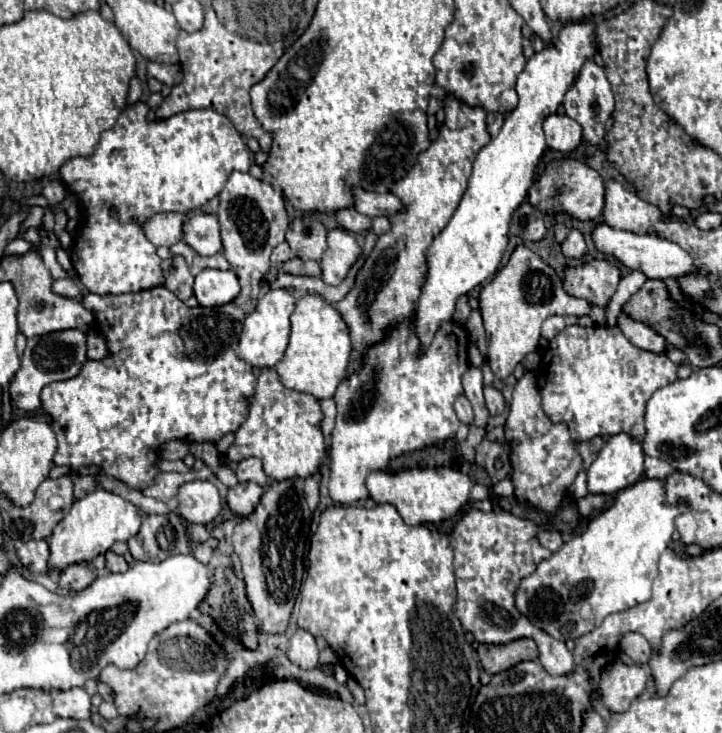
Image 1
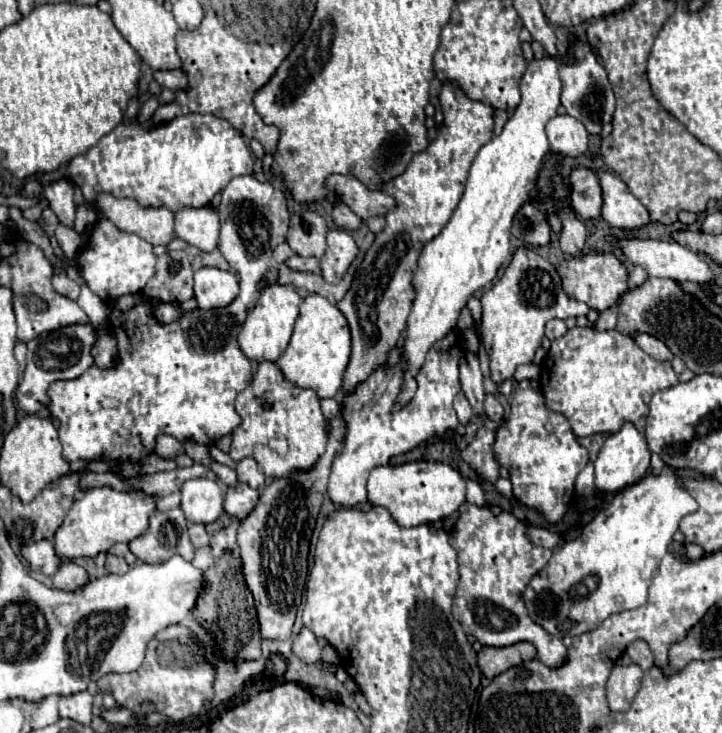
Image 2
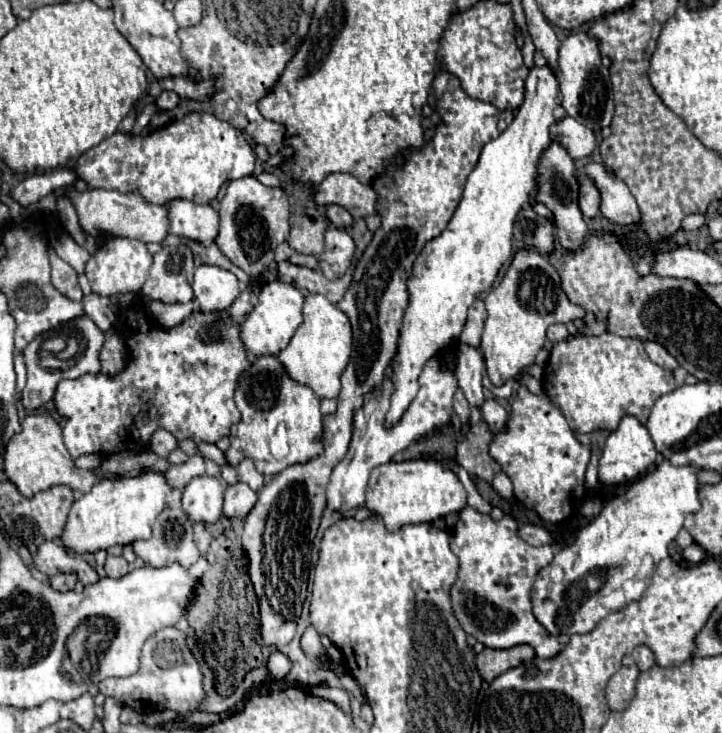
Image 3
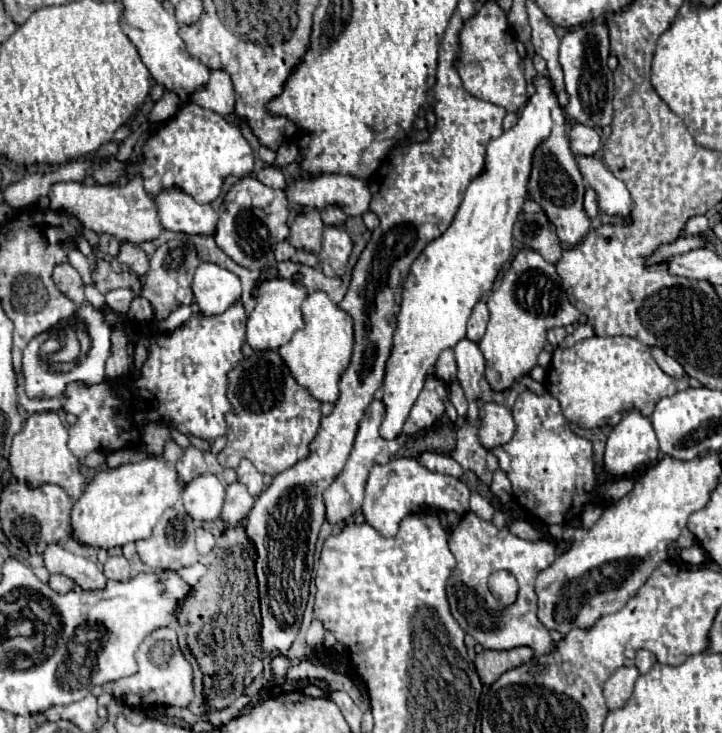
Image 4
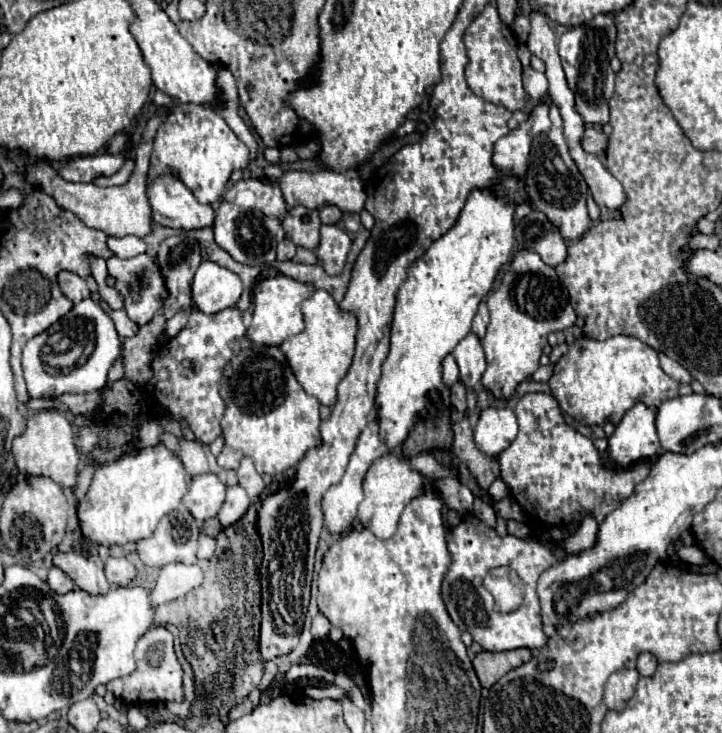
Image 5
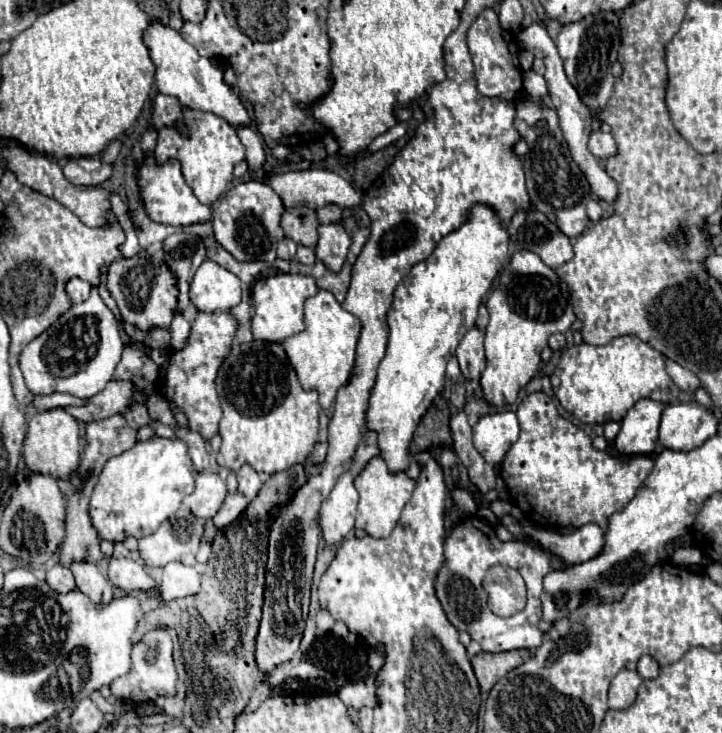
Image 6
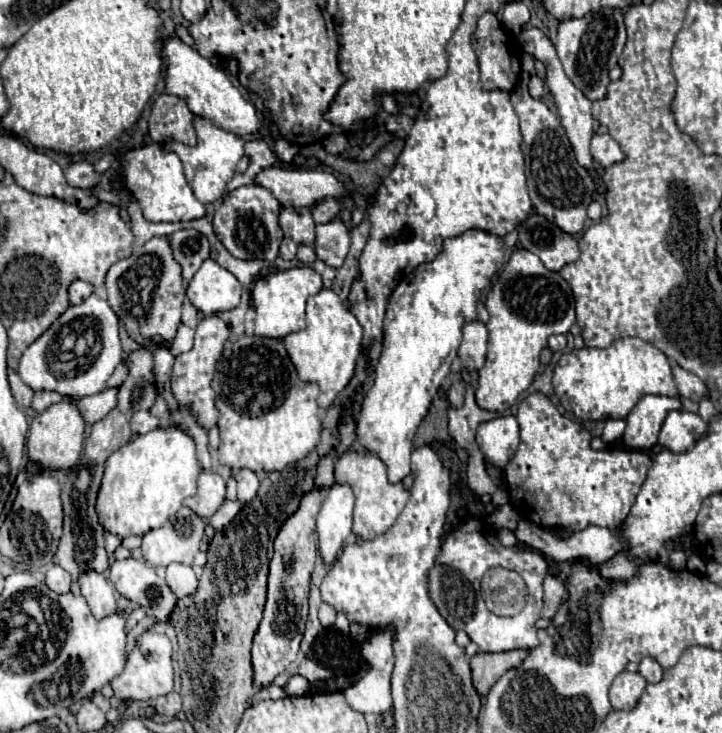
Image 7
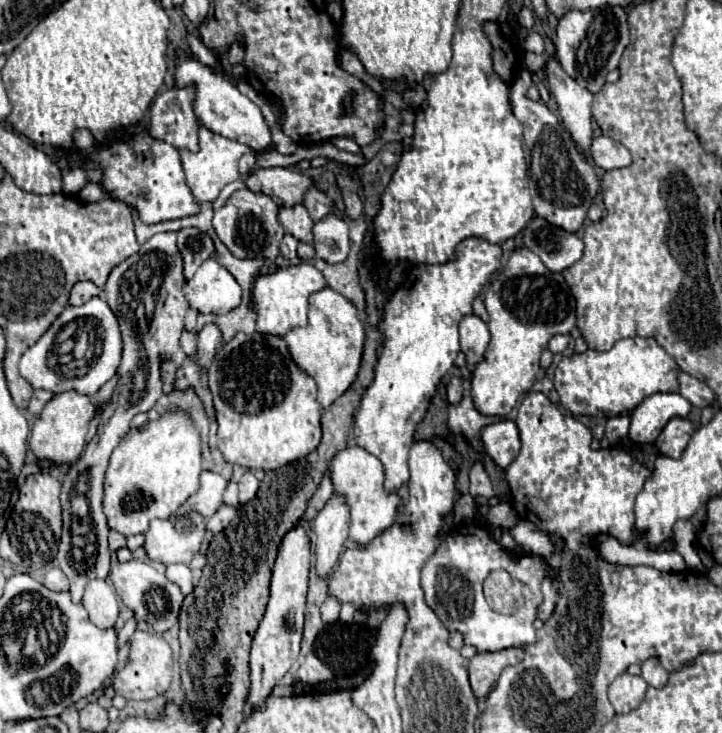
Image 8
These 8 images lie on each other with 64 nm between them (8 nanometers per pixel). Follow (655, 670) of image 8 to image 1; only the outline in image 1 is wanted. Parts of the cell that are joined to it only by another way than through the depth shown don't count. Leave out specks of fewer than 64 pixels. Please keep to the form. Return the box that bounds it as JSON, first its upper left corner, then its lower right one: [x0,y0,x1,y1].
[620,634,652,666]

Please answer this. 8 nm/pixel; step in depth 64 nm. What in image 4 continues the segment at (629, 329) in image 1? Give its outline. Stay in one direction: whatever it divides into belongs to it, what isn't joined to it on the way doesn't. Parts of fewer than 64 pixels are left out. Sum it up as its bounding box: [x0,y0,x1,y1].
[652,348,686,378]

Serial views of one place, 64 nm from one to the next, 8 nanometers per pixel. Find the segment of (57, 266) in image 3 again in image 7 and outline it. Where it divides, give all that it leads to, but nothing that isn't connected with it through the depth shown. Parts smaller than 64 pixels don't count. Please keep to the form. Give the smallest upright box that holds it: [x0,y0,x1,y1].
[68,280,94,304]

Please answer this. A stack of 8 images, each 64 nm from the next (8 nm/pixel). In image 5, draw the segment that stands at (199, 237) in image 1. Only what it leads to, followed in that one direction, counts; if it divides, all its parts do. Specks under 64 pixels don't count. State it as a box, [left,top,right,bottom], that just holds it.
[146,170,212,230]

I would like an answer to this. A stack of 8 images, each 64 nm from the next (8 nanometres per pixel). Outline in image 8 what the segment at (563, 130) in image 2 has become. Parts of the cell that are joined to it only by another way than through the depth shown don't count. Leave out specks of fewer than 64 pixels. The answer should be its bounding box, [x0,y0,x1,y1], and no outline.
[590,136,632,170]

